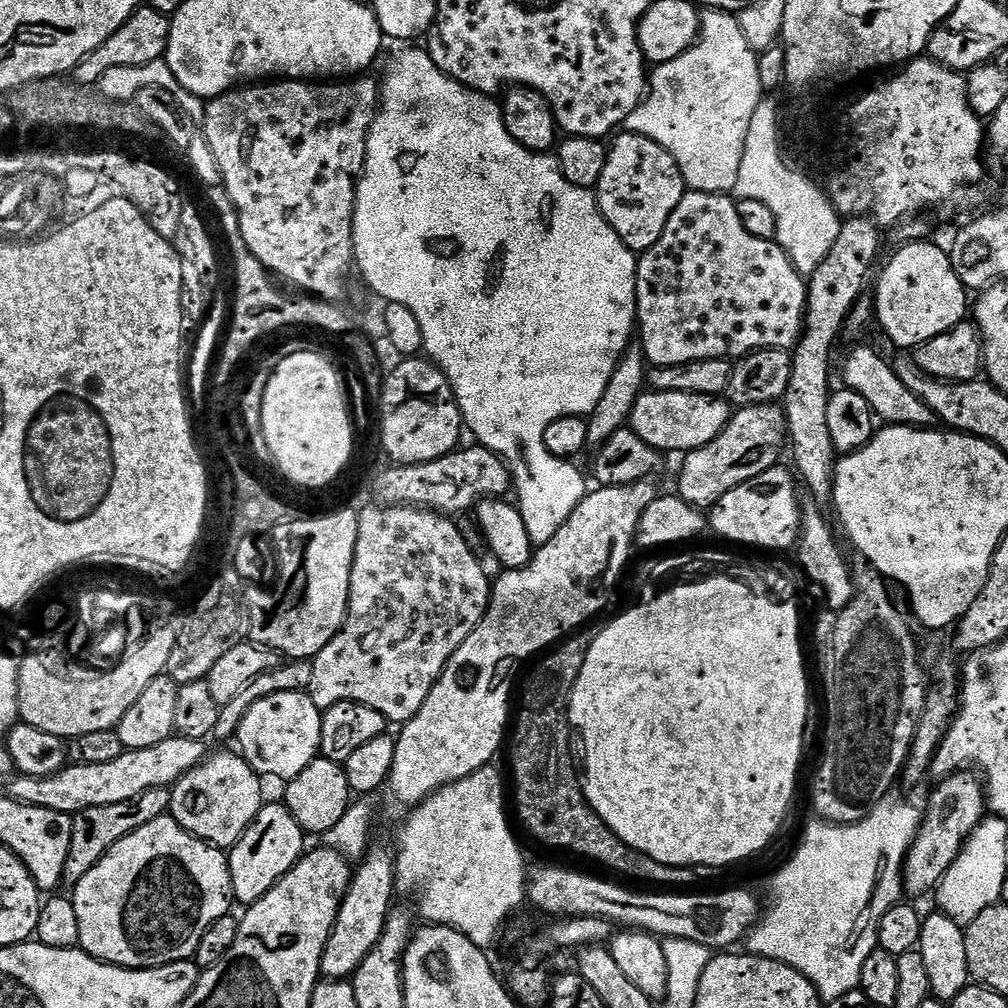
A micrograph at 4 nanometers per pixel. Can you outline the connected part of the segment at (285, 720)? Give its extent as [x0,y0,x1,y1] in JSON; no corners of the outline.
[234,691,322,782]

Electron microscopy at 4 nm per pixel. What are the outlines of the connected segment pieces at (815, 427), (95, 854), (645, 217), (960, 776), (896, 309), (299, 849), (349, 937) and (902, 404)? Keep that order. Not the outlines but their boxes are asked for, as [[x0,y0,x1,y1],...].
[[782,216,880,502],[63,788,172,886],[594,131,686,254],[904,770,986,897],[874,242,970,350],[227,803,306,906],[320,847,397,980],[843,348,937,428]]

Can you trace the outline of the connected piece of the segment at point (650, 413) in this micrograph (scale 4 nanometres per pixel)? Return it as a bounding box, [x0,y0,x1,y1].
[630,390,730,454]

